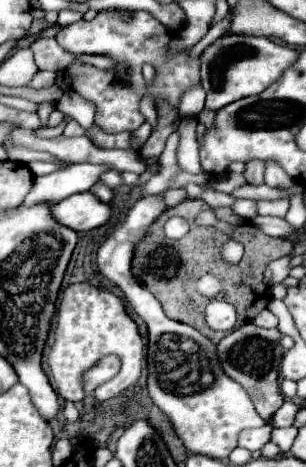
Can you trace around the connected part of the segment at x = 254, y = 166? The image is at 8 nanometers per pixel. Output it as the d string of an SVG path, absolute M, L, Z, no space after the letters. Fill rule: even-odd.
M246 162L246 170L244 170L244 178L250 184L262 184L264 182L264 162Z

